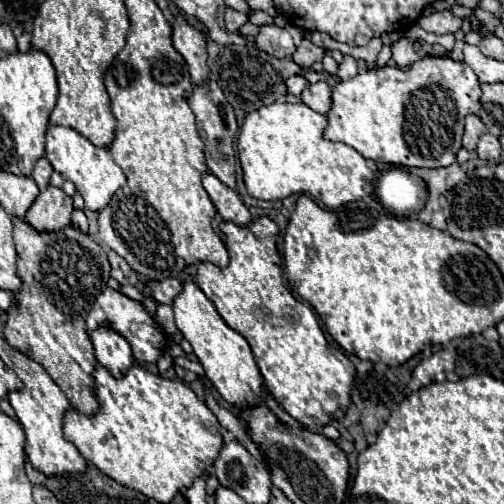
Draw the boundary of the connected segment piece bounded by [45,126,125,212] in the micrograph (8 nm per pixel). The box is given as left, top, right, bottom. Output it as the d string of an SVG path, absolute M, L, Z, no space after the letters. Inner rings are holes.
M51 126L49 128L45 158L51 162L55 172L59 172L65 180L71 180L75 184L77 192L85 200L85 208L87 210L93 210L93 212L103 210L111 202L113 194L121 186L125 186L125 174L115 164L111 152L105 150L105 148L93 146L87 138L83 138L73 128L65 128L65 126Z

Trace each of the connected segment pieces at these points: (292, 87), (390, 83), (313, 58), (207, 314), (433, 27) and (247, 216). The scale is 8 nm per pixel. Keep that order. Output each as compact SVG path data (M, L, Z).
M291 76L291 80L287 80L287 92L299 96L307 88L307 84L309 82L303 76Z
M427 56L417 60L409 70L385 66L381 70L359 70L357 76L341 80L333 88L333 106L327 114L329 126L323 134L325 140L345 142L353 146L361 156L375 162L395 166L417 166L417 168L441 168L455 162L455 154L461 148L461 136L465 116L479 112L481 86L475 72L465 64L447 58Z
M303 38L303 42L297 46L297 50L293 52L293 60L301 66L301 68L309 68L313 62L321 62L325 56L325 50L315 46L309 38Z
M193 280L183 282L181 294L175 296L173 300L173 312L177 328L183 332L185 340L193 346L193 352L197 354L201 366L205 368L205 376L219 390L219 394L237 408L259 404L263 400L261 396L263 378L259 374L259 368L255 364L247 340L225 324L225 320L217 314L213 302L201 292L201 288Z
M449 10L433 12L429 16L421 16L417 22L423 30L433 34L455 34L461 28L461 20L455 18Z
M207 172L203 176L203 186L211 196L217 212L223 216L223 220L233 222L237 226L247 226L251 222L251 212L245 208L241 196L235 190L227 188L217 176Z

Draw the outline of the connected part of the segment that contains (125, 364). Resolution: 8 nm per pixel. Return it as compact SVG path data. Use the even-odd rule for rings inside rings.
M99 326L91 334L91 342L95 346L95 356L103 368L111 372L113 378L123 378L127 370L133 366L133 354L129 342L107 326Z

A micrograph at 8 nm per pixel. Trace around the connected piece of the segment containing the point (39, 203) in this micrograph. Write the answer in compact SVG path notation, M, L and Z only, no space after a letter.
M47 186L47 190L35 198L23 220L37 232L55 232L71 224L71 212L71 198L61 188Z

